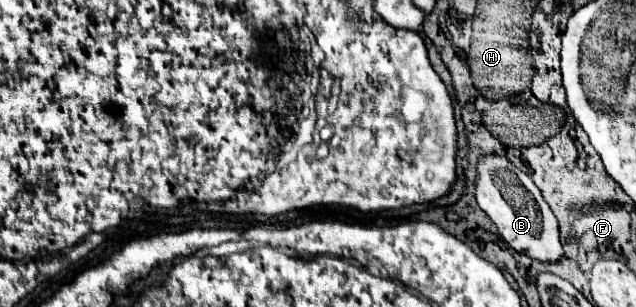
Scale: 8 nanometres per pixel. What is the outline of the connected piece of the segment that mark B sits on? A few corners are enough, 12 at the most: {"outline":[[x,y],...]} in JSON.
{"outline":[[480,158],[476,200],[502,240],[564,258],[556,216],[506,158]]}

